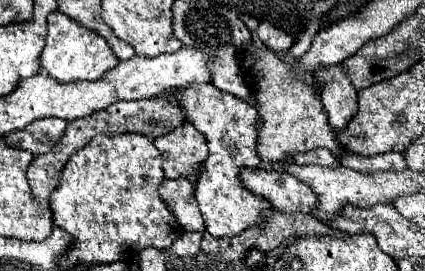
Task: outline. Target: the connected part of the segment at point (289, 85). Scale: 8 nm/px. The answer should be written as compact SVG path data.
M252 40L244 44L240 68L248 84L252 84L252 96L254 106L262 118L262 124L258 126L258 156L262 164L280 166L290 156L298 152L308 152L314 148L328 148L334 156L338 156L342 166L348 166L356 172L378 172L378 170L404 170L406 162L400 152L384 152L378 156L360 156L352 154L338 142L334 130L328 126L326 112L320 102L320 94L314 90L312 84L308 84L290 62L286 62L278 52L266 48L258 40Z

